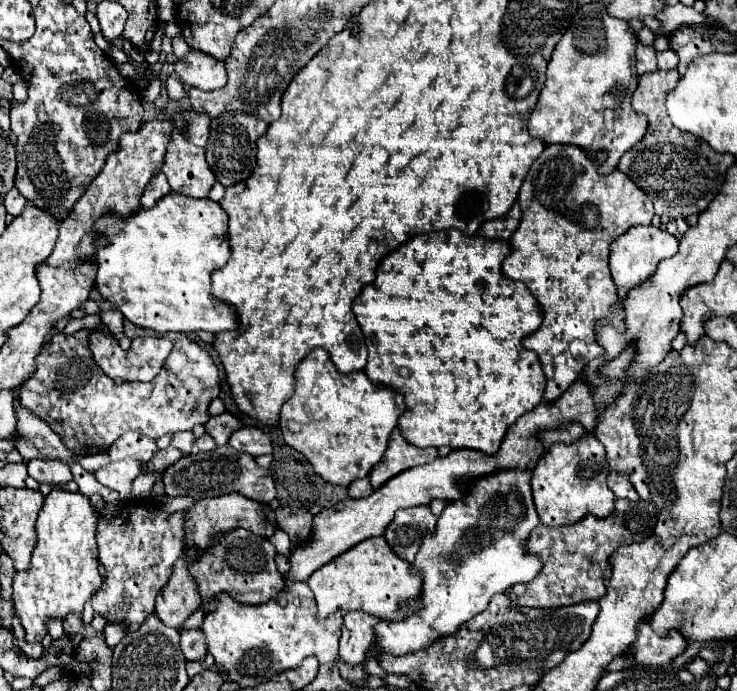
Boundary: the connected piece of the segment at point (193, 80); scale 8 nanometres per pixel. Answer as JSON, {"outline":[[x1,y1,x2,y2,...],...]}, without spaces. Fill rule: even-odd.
{"outline":[[190,50,186,58,176,60,174,70,180,82,200,90,218,90,224,88,228,82,224,64,198,50]]}

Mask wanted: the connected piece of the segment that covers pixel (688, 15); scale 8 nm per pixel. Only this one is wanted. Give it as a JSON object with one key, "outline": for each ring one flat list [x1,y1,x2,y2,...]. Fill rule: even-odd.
{"outline":[[680,2,676,6,664,6,664,10,656,14,656,20,660,22,658,32,664,36,674,32,682,24,706,24,706,22,710,22,704,14,696,12,692,6,684,6]]}

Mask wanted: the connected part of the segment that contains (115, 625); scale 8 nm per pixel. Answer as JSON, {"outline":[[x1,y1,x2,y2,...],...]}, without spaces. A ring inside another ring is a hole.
{"outline":[[110,622,110,624,106,624,106,628,104,628,106,644,108,644,110,648,116,646,116,644,126,636,126,628,128,628,126,622]]}

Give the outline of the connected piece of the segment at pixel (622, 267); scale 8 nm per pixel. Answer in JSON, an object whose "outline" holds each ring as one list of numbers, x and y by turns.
{"outline":[[632,226,626,234,616,238,610,248,610,270,620,298,626,298,632,288,646,282,658,268,658,262,674,256,676,252,678,252,678,240,670,232,656,226]]}

